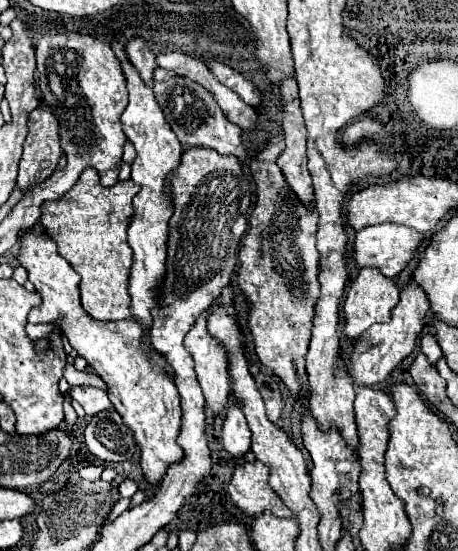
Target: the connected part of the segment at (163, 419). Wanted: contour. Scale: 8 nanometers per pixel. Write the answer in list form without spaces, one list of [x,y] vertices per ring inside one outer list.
[[[26,229],[20,233],[20,265],[28,271],[28,281],[36,287],[42,297],[42,303],[34,307],[28,315],[30,323],[56,323],[62,327],[62,333],[76,349],[80,357],[104,379],[108,385],[108,397],[114,403],[116,411],[122,415],[124,423],[132,429],[134,439],[142,451],[142,469],[148,483],[158,483],[166,473],[170,463],[182,459],[184,451],[176,443],[180,433],[180,395],[172,377],[150,363],[152,347],[146,339],[146,331],[138,321],[96,321],[90,317],[80,303],[80,275],[62,259],[56,251],[56,243],[46,233],[36,233]]]

